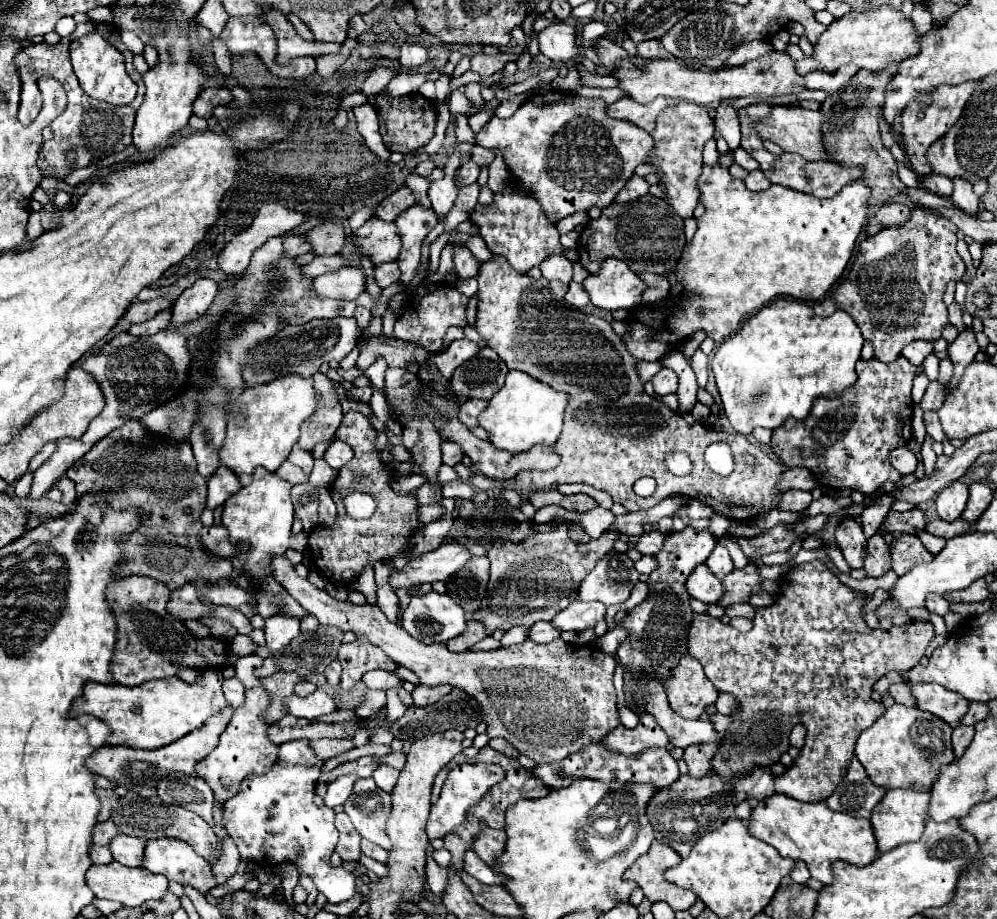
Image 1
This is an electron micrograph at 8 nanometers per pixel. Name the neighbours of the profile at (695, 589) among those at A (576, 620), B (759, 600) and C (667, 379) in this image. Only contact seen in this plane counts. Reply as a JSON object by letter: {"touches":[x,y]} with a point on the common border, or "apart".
{"A":"apart","B":"apart","C":"apart"}

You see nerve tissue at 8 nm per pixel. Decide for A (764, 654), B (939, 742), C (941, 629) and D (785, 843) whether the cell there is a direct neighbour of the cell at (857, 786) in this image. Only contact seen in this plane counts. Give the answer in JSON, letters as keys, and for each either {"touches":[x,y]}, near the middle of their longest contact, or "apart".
{"A":{"touches":[839,782]},"B":{"touches":[867,774]},"C":"apart","D":{"touches":[845,812]}}

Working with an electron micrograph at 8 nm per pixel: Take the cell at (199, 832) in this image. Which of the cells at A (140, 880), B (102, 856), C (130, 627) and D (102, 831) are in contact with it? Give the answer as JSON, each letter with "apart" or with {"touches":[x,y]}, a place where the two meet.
{"A":"apart","B":"apart","C":"apart","D":{"touches":[115,825]}}

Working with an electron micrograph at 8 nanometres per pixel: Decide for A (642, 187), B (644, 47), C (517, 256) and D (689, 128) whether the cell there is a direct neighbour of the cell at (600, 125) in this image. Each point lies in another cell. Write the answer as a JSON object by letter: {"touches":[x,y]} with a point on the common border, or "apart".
{"A":{"touches":[623,186]},"B":"apart","C":{"touches":[539,205]},"D":{"touches":[654,146]}}

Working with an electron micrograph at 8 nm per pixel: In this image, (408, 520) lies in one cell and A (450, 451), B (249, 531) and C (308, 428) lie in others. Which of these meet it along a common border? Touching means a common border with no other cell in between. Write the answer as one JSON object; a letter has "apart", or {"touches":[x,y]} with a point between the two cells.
{"A":"apart","B":{"touches":[308,544]},"C":{"touches":[338,427]}}

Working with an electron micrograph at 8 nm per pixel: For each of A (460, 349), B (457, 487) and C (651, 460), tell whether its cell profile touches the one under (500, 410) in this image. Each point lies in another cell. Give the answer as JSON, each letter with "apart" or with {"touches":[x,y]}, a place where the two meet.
{"A":"apart","B":"apart","C":{"touches":[552,388]}}

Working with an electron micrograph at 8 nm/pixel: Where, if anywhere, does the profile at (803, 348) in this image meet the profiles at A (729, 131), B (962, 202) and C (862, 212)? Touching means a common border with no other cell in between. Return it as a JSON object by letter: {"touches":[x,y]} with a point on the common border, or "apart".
{"A":"apart","B":"apart","C":{"touches":[754,313]}}

